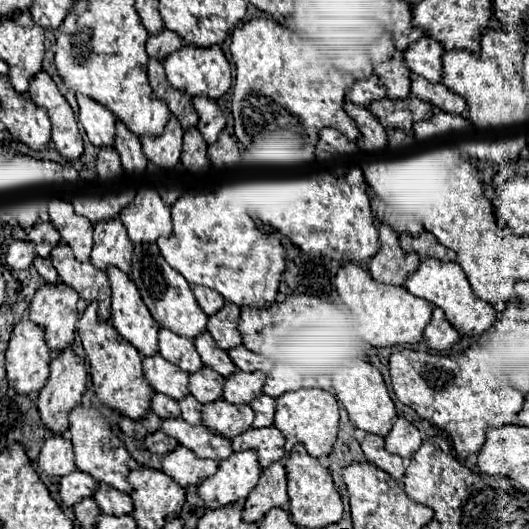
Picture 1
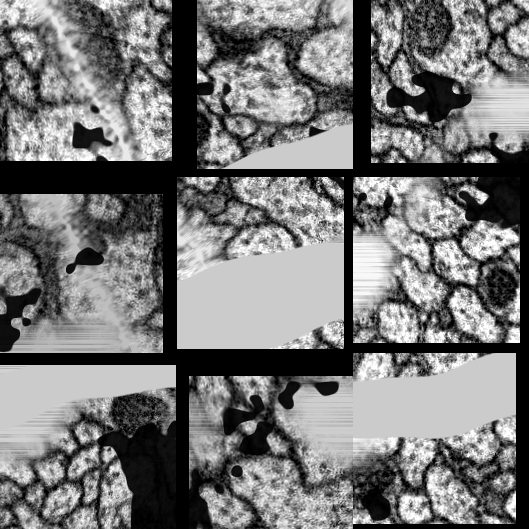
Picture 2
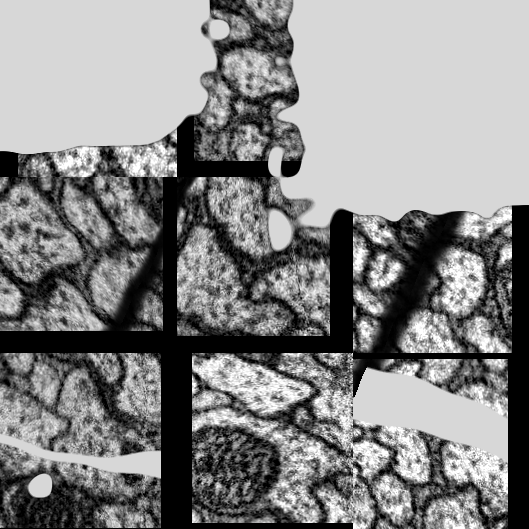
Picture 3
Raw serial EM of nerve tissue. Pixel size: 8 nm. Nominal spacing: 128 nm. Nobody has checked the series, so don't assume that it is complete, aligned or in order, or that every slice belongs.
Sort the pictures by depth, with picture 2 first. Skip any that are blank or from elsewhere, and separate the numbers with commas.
2, 1, 3

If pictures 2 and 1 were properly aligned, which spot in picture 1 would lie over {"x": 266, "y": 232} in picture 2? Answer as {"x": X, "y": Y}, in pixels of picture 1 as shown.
{"x": 448, "y": 281}

